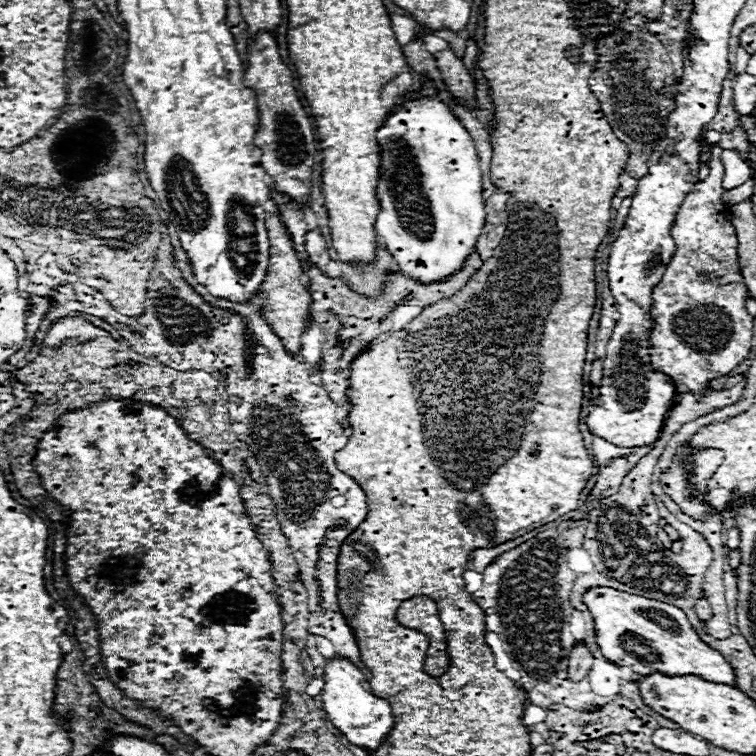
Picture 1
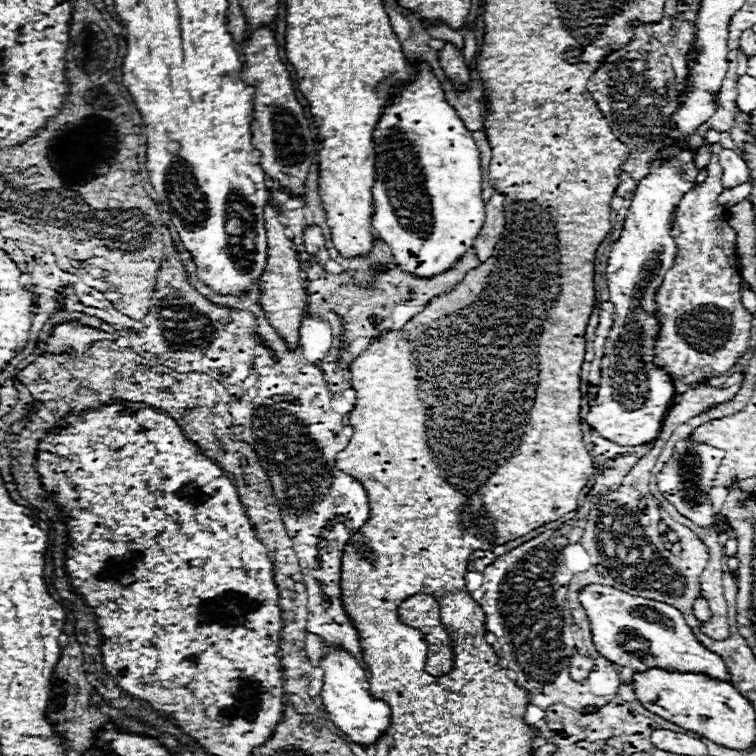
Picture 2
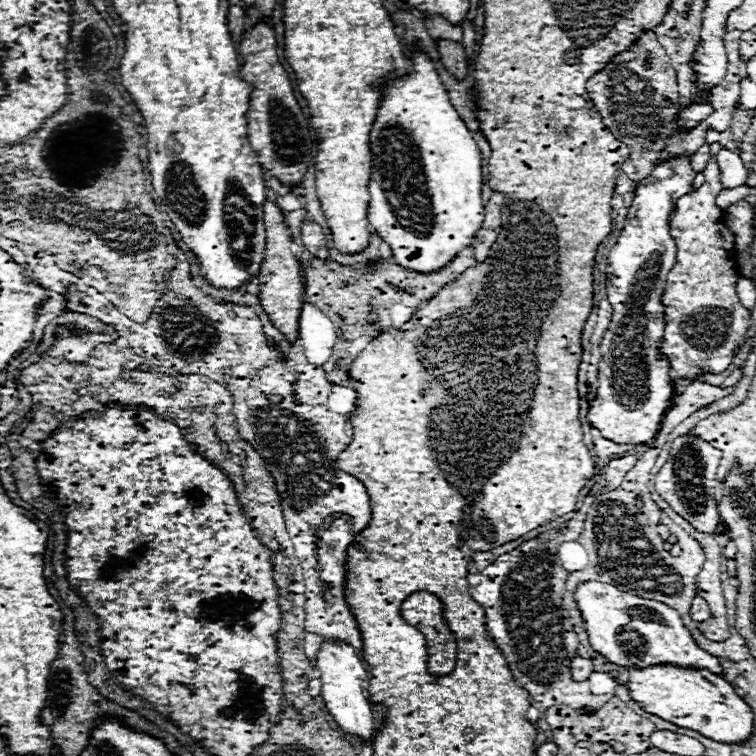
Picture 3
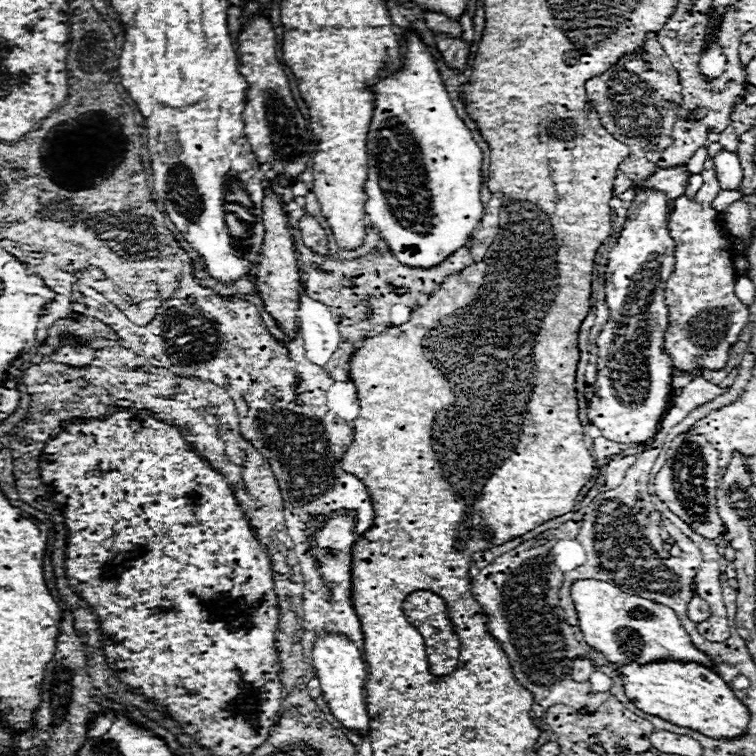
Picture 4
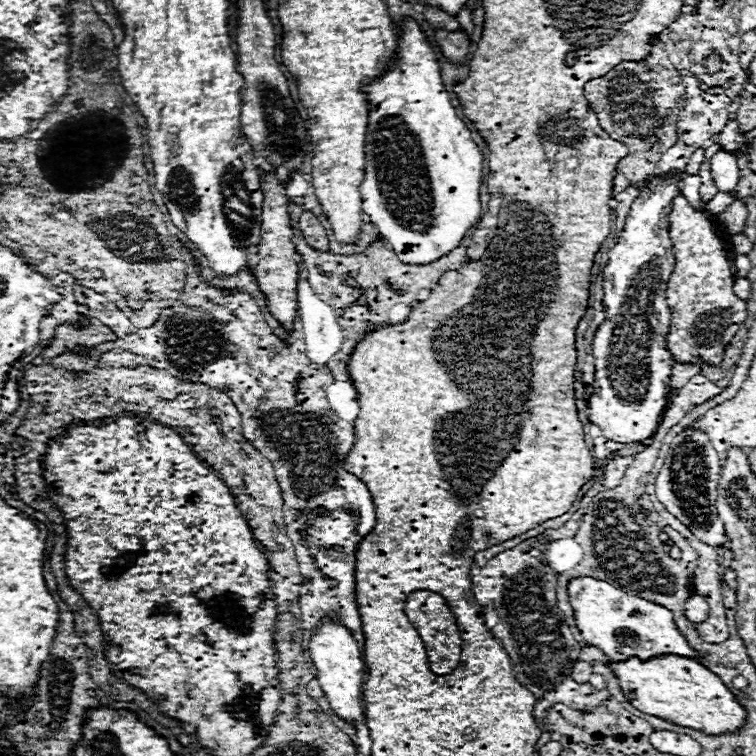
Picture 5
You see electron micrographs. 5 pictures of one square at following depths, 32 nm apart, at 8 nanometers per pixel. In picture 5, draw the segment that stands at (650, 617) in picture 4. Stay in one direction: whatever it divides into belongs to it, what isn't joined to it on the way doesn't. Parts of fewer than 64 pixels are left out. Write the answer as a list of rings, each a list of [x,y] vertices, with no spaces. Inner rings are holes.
[[[574,578],[568,586],[568,594],[576,616],[576,626],[582,632],[584,642],[600,648],[608,660],[628,660],[634,656],[648,660],[662,654],[686,656],[694,660],[700,658],[700,654],[690,648],[686,636],[676,628],[674,614],[666,606],[654,604],[640,596],[630,596],[596,578]]]

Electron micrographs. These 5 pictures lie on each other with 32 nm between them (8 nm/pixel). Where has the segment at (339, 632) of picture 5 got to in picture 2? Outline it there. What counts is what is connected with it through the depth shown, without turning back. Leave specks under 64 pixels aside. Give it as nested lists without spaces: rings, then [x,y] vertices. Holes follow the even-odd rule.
[[[334,650],[332,654],[324,656],[320,668],[324,670],[324,686],[320,696],[324,702],[324,710],[328,712],[328,718],[348,736],[350,742],[356,742],[360,746],[374,746],[390,726],[390,706],[370,696],[366,672],[350,654]]]

